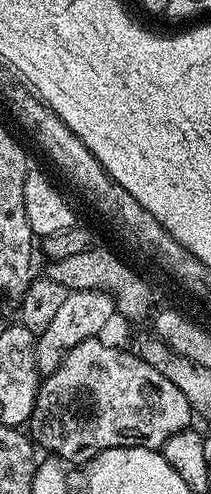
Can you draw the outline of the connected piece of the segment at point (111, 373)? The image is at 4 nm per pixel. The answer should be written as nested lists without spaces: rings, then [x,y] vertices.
[[[93,338],[78,342],[78,346],[74,346],[74,350],[66,354],[66,358],[62,358],[58,370],[41,379],[27,427],[33,441],[43,451],[44,448],[48,451],[45,453],[69,462],[87,462],[102,450],[118,448],[121,445],[163,449],[166,438],[189,427],[192,420],[192,404],[186,394],[182,394],[182,390],[178,390],[178,386],[174,386],[174,382],[166,378],[166,374],[158,374],[154,366],[142,362],[142,358],[138,358],[130,350],[124,349],[123,352],[122,349],[107,344],[104,338]]]

